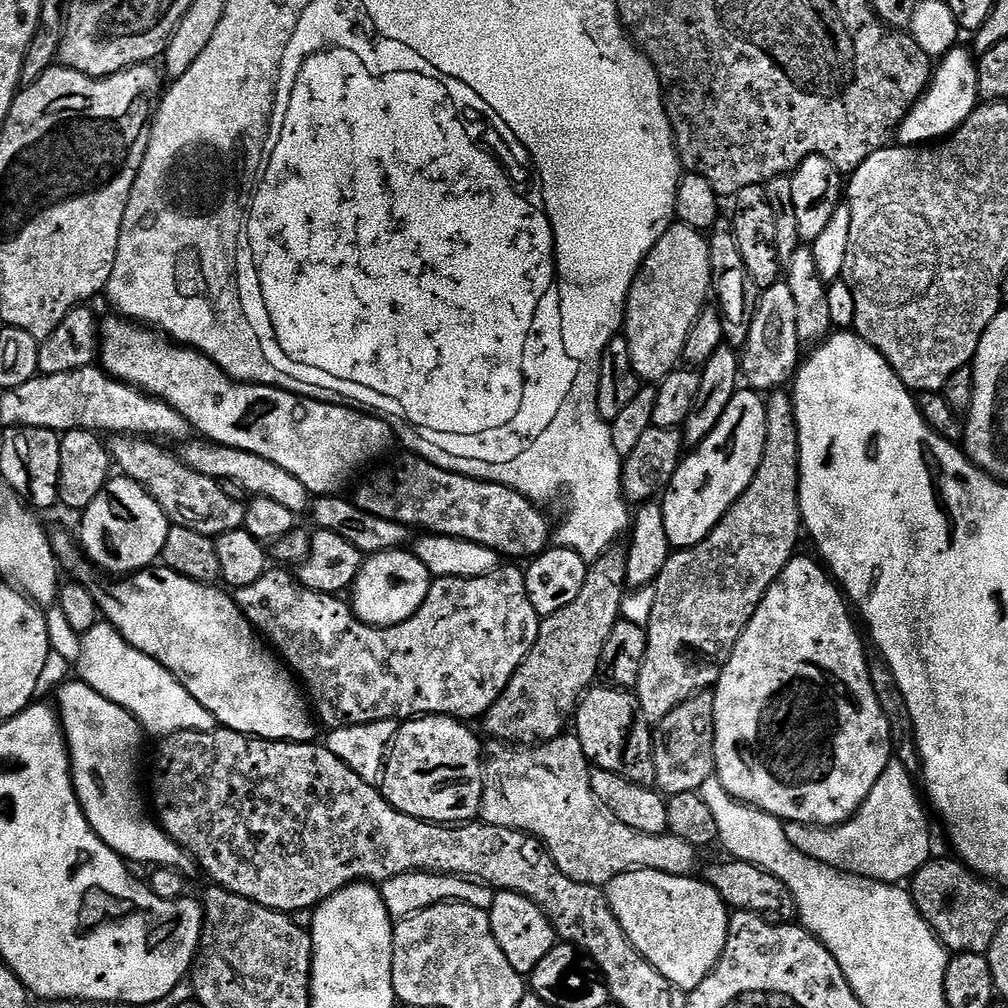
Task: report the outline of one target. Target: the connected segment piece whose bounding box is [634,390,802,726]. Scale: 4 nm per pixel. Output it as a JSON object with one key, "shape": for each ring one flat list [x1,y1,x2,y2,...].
{"shape":[[776,390,767,397,766,446,762,450,762,462,746,486,746,490,734,502,734,506,718,522,718,526,702,542,693,548,681,548,673,551,662,574,658,574,654,585,654,611,646,626,648,645,646,658,642,662,642,674,634,689,640,699,640,709,649,725,660,723,674,706,686,702,694,693,711,689,718,681,724,669,724,663,730,658,738,638,746,630,750,618,758,610,766,590,782,574,782,570,797,555,796,543,802,536,800,518,800,443,796,425,796,408,792,405,792,396,784,390]]}

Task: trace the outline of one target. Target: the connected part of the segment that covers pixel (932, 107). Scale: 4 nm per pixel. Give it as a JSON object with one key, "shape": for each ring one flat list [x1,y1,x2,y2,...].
{"shape":[[963,46,951,48,949,52,935,65,932,73,932,82,928,89,924,91,920,101,912,107,908,112,908,117,900,123,898,129,898,140,904,146,928,146,933,142,939,142,952,133,957,132,963,124,970,118,970,114,976,111,981,103,980,99,980,69,978,60,971,51,967,52]]}

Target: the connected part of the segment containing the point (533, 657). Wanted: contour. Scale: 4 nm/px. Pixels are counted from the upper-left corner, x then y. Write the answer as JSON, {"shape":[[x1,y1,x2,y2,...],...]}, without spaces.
{"shape":[[613,546,604,552,588,565,588,573,586,574,586,582,582,582,582,590,578,593,578,598,574,598,574,602,570,602,570,606,562,606,562,610,558,610,554,614,543,617,540,622,540,633,534,642,534,646,530,650,530,654,522,662,522,666,518,666,518,670,510,678,510,682,506,686,506,690,494,702,494,706,490,706,490,710,485,712,482,717,482,723,486,731,492,735,491,739,496,742,507,742,513,746,532,746,545,743,561,735,565,731,564,728,569,727,570,721,573,719,574,713,584,695,589,688,593,687,594,681,597,679,600,670,600,659,602,658,602,650,606,646,606,642,610,638,610,634,614,630,614,626,622,619,620,607,626,595,626,552,623,547]]}

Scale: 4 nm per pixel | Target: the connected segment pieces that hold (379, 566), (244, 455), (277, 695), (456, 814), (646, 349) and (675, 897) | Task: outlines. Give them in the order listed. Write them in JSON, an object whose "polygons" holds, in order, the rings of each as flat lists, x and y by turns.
{"polygons":[[[404,551,374,552,361,563,360,573,350,589,350,603,357,620,364,624,375,624,377,628,389,628,392,624,406,622,422,606,422,602,426,602,426,594,434,579,433,574,426,570,424,563,411,551]],[[203,438,189,439,183,448,182,459,186,462,186,466,198,470,198,474,206,474,212,480,227,482,229,485,237,484,242,491,248,492,249,497,271,498,274,502,286,506,286,510,291,512,303,514,303,512,309,511,310,494,306,490,306,486,302,486,302,482,298,482,298,478,294,478,294,474,282,470,282,466,274,466,274,462,270,462,258,454,213,444,212,441]],[[53,531,51,537,52,549,55,550,63,571,67,575,69,572,72,575,69,577,75,583,84,584,92,591,103,619,119,628,126,642,154,657,159,664,175,672,177,677,213,676,216,679,215,707,229,708,230,711,236,712,236,731,244,736,262,740,287,740,294,744,310,744,317,739,318,724,297,677,281,663,277,653,266,646,263,639,258,638,251,622,240,612,231,595,223,596,218,590,219,587,199,584,163,566,115,580,102,574,84,555,73,533,71,536,68,532]],[[417,716,410,720,405,720,397,727,396,740,388,753,388,763,384,766,384,783,382,791,384,796,390,802,390,806,394,806,402,814,406,814,410,818,418,818,419,820,428,820,432,824,466,824,475,821,480,814,480,803,482,802,482,794,484,793,484,761,482,755,482,744,480,748,480,740,471,732,469,725,463,720,457,720,454,716]],[[674,222,644,257,624,306,622,335,630,346,630,362,641,381,659,382,676,371,684,358,686,338,690,338,690,330,713,292,708,236]],[[642,868,635,872,623,872,606,886,608,905,618,918,624,933,632,945,674,986,691,990,697,988,712,973,712,967,720,960,728,937,730,909,724,899,703,879,692,876,671,876,665,872,655,872]]]}

